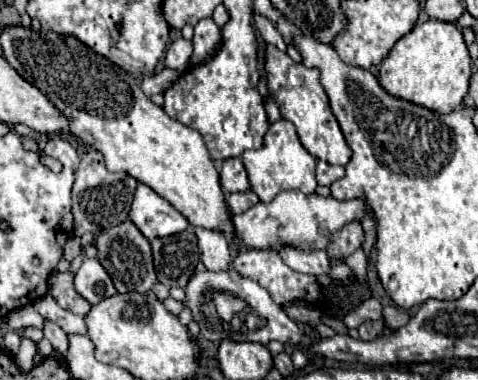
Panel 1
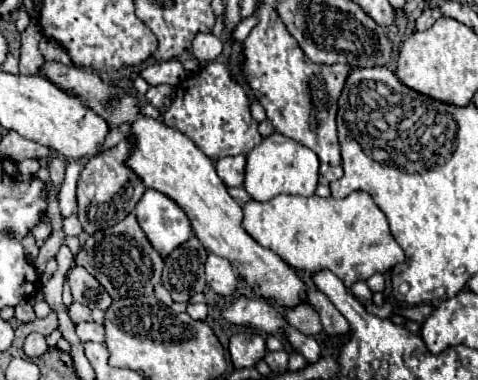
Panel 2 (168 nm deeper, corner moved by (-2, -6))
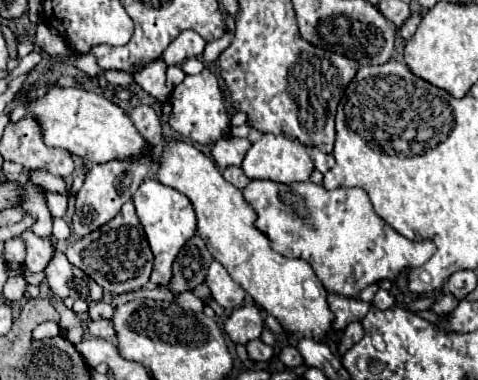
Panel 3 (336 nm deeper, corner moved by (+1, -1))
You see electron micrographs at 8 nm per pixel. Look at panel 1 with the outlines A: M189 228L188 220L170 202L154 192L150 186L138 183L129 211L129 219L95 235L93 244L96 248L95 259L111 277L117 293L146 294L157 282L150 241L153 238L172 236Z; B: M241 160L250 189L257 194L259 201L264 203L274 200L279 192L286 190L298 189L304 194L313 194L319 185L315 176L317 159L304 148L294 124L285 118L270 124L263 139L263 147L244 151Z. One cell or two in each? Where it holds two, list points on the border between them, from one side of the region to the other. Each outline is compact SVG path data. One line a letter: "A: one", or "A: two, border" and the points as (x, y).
A: two, border (128, 219), (138, 230), (149, 241)
B: one

